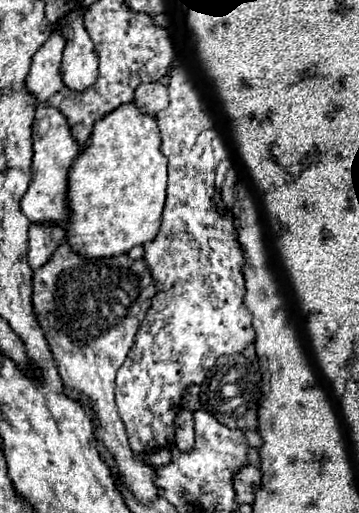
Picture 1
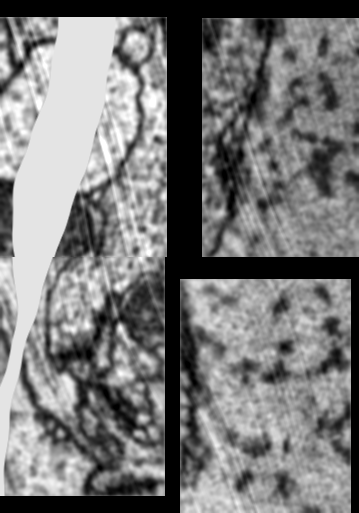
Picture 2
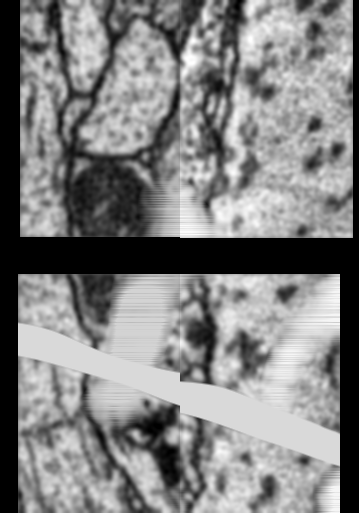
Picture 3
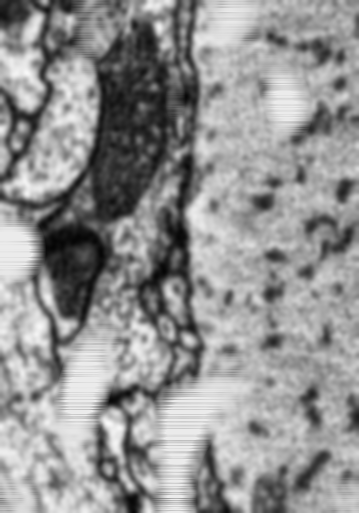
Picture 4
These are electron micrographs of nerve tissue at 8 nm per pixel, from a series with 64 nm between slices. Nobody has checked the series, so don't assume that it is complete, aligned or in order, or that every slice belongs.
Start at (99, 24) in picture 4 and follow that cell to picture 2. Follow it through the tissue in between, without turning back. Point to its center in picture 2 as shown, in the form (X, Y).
(137, 45)

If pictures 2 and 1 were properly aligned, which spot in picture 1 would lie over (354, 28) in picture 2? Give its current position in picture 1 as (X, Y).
(280, 65)

